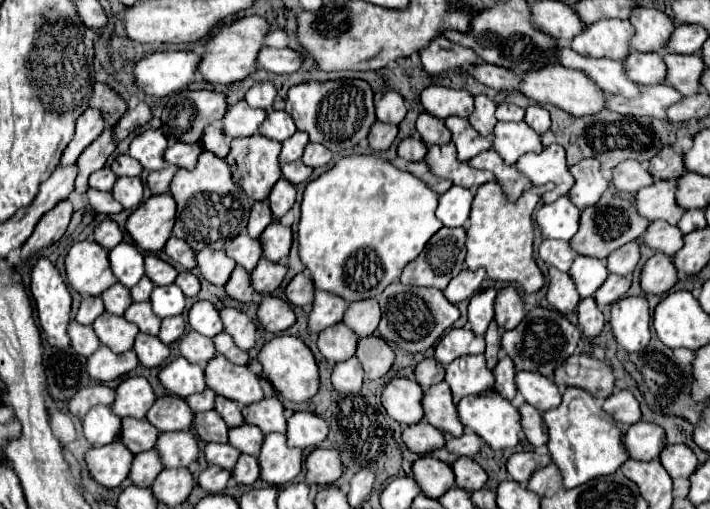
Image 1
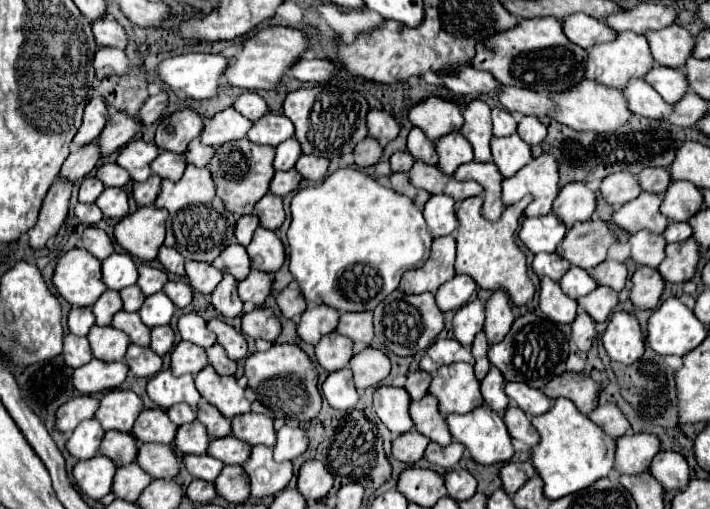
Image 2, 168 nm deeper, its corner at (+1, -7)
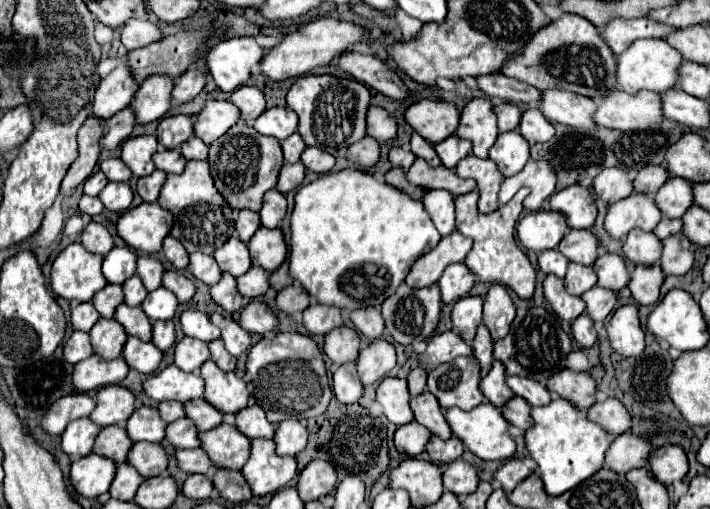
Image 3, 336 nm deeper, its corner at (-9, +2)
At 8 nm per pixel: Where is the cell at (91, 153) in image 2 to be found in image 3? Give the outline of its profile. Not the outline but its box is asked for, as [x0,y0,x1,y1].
[102,107,136,149]

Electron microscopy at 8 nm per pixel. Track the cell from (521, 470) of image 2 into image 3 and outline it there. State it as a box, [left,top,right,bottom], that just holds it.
[494,457,536,493]

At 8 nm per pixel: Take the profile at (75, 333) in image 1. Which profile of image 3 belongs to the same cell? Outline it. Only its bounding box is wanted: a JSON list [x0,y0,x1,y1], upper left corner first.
[64,331,92,365]

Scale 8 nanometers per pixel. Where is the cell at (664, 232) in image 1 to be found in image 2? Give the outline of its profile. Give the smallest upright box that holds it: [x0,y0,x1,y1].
[630,230,666,268]

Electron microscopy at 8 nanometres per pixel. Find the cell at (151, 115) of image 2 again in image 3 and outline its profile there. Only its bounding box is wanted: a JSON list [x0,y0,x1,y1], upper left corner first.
[172,69,206,103]

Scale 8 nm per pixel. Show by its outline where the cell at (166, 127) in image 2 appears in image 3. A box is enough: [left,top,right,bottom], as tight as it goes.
[158,115,192,149]

